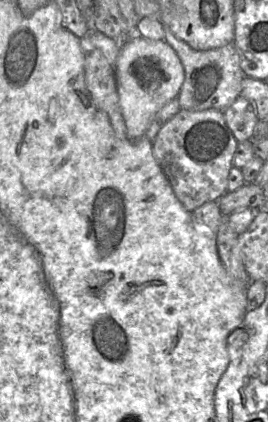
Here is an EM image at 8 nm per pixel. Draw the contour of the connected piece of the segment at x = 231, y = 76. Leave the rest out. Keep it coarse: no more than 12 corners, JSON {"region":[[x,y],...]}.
{"region":[[163,26],[184,67],[181,109],[224,110],[247,76],[233,43],[195,50]]}

